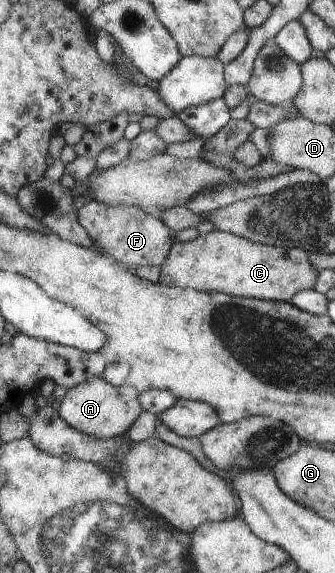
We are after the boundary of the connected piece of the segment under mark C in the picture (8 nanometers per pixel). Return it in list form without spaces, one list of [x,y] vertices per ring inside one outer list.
[[[215,229],[207,234],[200,234],[191,242],[181,242],[175,239],[169,256],[160,266],[161,284],[187,288],[196,291],[225,293],[234,297],[261,299],[264,301],[292,302],[293,296],[305,289],[313,289],[318,270],[313,268],[309,260],[309,252],[303,247],[282,247],[264,245],[249,239],[231,234],[227,231]]]

